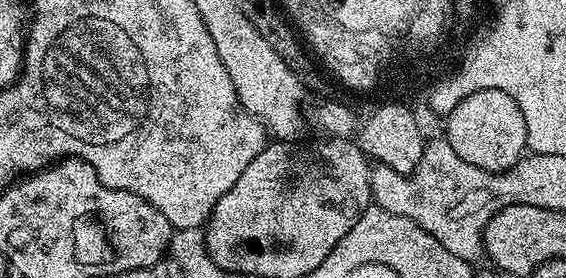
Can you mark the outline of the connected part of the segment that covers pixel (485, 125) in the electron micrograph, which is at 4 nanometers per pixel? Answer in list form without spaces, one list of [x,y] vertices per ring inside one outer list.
[[[501,89],[474,92],[462,99],[445,117],[444,137],[458,156],[484,171],[500,173],[508,170],[523,157],[528,133],[522,110],[512,96]]]

